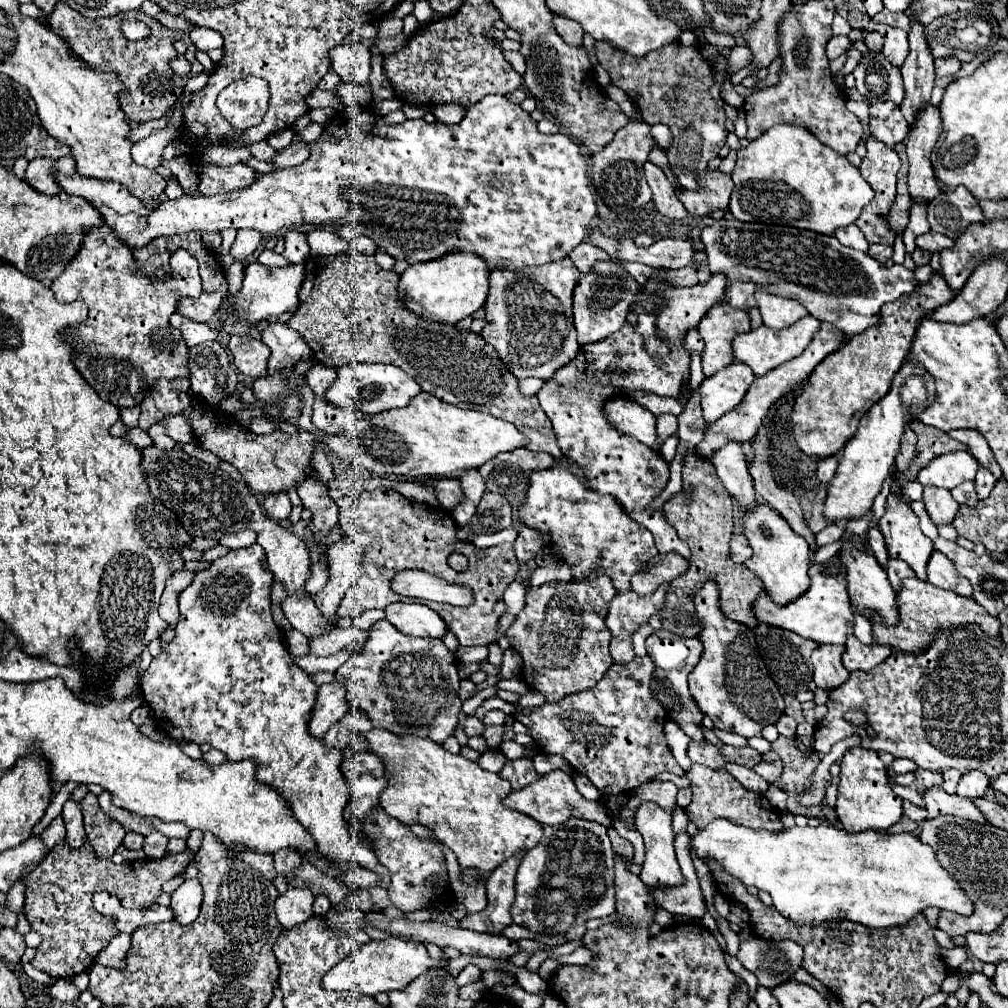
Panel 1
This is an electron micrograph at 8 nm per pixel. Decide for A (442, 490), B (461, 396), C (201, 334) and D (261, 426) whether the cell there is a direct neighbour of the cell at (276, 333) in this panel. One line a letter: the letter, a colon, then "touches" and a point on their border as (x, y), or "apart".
A: apart
B: touches (301, 336)
C: apart
D: apart

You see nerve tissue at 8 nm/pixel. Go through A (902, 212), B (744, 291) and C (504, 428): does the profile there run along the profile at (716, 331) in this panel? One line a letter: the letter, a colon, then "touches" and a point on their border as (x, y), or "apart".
A: apart
B: touches (737, 308)
C: apart

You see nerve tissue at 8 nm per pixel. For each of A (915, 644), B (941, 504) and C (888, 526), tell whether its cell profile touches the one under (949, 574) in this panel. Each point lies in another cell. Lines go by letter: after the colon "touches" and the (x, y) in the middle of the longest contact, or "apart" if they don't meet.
A: touches (948, 590)
B: apart
C: touches (927, 565)

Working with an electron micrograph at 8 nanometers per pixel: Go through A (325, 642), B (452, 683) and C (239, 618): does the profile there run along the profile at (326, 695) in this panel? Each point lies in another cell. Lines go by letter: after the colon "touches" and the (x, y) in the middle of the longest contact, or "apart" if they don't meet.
A: apart
B: touches (345, 693)
C: touches (310, 717)

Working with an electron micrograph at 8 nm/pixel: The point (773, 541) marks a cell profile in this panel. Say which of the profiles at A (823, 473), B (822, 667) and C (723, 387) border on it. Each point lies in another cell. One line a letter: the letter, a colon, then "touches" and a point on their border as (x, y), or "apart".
A: apart
B: apart
C: apart

